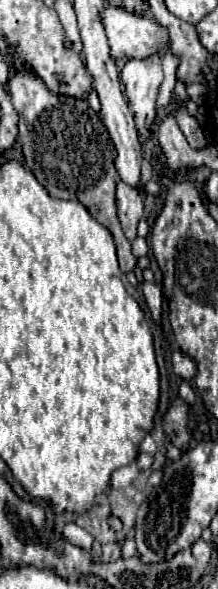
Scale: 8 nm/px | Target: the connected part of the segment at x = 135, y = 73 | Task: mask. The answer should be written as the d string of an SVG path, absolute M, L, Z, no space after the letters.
M153 54L149 58L131 58L121 70L121 82L125 84L125 94L129 98L137 130L149 138L157 110L155 100L163 82L161 56Z

